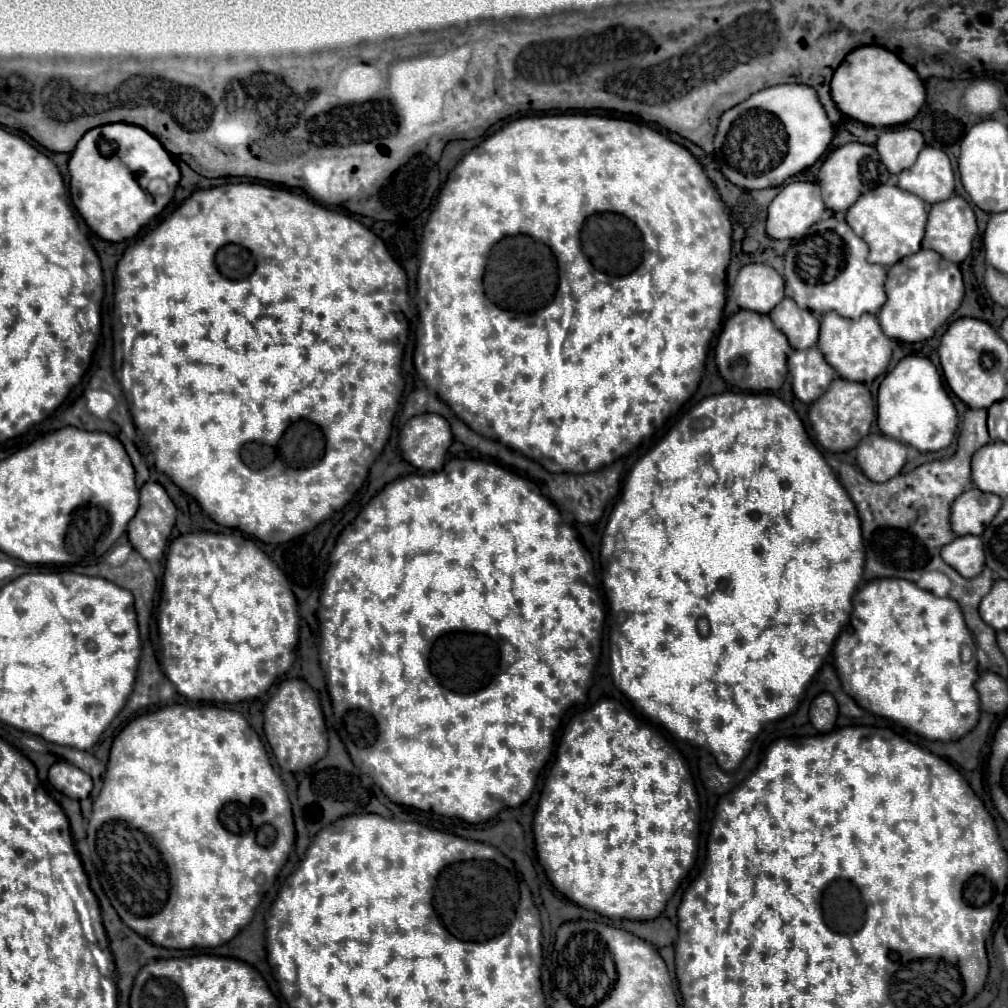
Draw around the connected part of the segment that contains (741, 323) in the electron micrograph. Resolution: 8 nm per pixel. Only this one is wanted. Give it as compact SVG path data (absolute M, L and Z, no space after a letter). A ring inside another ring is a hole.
M740 310L728 318L716 344L716 364L720 376L732 387L744 392L778 390L788 374L788 356L792 349L786 336L772 324L770 316Z

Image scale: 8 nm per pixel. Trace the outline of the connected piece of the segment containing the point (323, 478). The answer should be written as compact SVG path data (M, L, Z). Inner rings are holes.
M243 182L236 184L226 184L226 186L218 186L218 188L210 188L210 190L198 190L194 192L190 198L186 198L179 207L166 219L162 224L158 224L150 234L146 234L136 246L130 246L122 260L118 262L118 268L116 268L116 285L114 294L114 372L116 372L116 378L124 384L126 388L126 394L128 394L128 404L130 404L130 394L132 394L132 406L130 406L130 412L132 412L132 420L134 420L134 426L146 436L148 440L148 448L152 450L154 458L156 458L156 468L160 472L166 472L182 490L193 500L195 500L216 524L220 526L226 526L226 528L236 528L244 534L250 534L250 536L256 536L258 540L266 542L266 544L282 544L282 542L288 542L296 536L302 536L310 530L314 530L322 520L326 520L328 516L332 516L334 512L338 512L342 506L346 506L352 496L362 488L366 476L368 476L368 470L372 466L372 462L378 458L378 454L382 452L382 448L385 447L388 442L388 436L390 436L390 428L392 428L392 418L396 414L396 408L398 408L398 400L402 396L402 388L404 388L404 382L402 382L402 374L400 374L400 364L402 364L402 350L404 350L404 344L406 344L406 334L404 334L404 328L409 324L409 319L406 318L406 311L410 308L407 278L406 272L400 268L400 264L396 264L384 242L374 234L370 232L364 224L360 224L358 220L354 220L347 214L340 214L340 212L332 212L332 210L326 210L322 208L320 204L316 204L316 201L312 198L308 198L303 194L294 193L291 190L284 188L278 188L276 185L270 185L263 182ZM226 244L240 244L248 250L234 250L234 252L224 252ZM220 268L226 270L226 272L252 272L252 276L248 276L248 280L228 280L228 276L220 274Z

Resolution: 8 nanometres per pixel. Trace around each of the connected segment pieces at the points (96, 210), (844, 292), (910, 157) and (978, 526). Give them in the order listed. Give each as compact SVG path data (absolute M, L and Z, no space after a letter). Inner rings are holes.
M106 124L88 130L78 142L68 162L72 202L102 240L122 242L138 234L154 216L158 216L174 196L180 170L162 144L144 128L134 124ZM104 138L116 146L116 154L104 158L96 142Z
M834 216L828 220L816 222L812 228L808 228L806 236L802 240L792 242L790 250L784 256L784 278L786 278L786 296L796 300L800 308L808 308L814 314L826 314L826 312L836 312L844 318L860 318L864 312L878 314L878 310L884 306L884 268L880 264L868 264L868 244L860 240L848 228L844 220L836 220Z
M912 128L886 130L876 142L880 160L884 160L890 174L900 174L904 168L910 168L916 162L918 152L926 146L922 134Z
M978 488L966 490L952 504L952 532L956 536L982 536L984 528L992 522L992 516L1000 510L1002 498L996 494L986 494Z

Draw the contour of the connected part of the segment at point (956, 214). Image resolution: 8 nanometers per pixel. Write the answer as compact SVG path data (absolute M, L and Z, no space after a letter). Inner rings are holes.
M952 196L932 206L922 248L932 248L934 252L940 252L940 256L944 256L946 260L960 264L972 250L974 234L974 210L964 198Z

